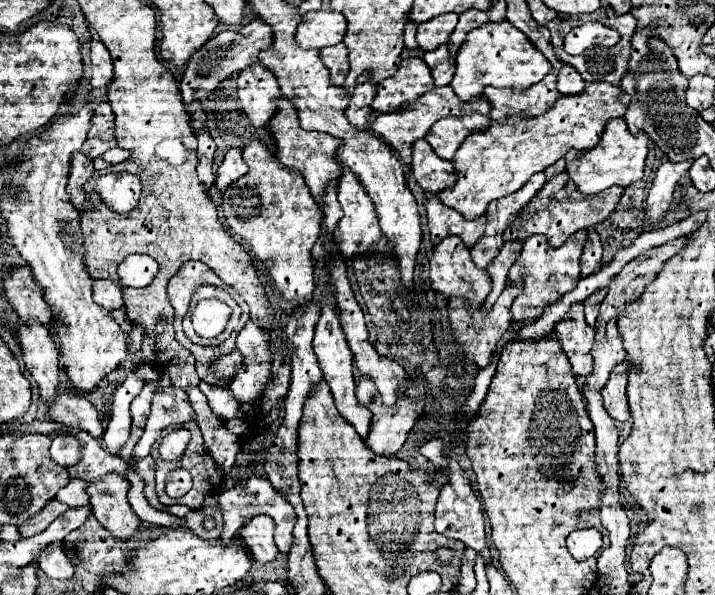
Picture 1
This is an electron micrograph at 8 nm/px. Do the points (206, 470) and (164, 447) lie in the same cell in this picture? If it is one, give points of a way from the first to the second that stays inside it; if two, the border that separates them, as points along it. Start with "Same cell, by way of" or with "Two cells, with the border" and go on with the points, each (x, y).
Two cells, with the border (168, 460), (179, 460), (185, 453), (185, 448), (187, 448), (187, 444), (191, 439), (189, 430), (182, 427)

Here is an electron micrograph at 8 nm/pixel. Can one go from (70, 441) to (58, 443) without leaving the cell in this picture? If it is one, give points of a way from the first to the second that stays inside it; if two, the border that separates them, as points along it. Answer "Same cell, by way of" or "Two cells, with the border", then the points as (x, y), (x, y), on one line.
Same cell, by way of (64, 443)

